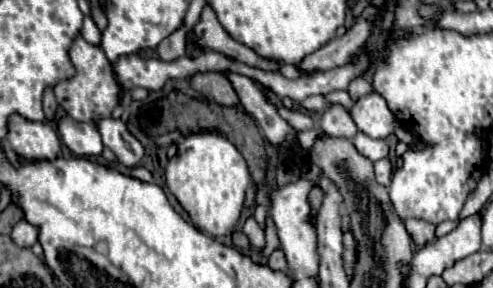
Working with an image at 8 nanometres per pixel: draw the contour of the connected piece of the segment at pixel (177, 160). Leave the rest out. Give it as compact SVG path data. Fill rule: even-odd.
M190 134L178 144L178 154L166 166L166 186L188 212L192 224L210 236L226 236L238 224L250 184L242 154L220 134Z

